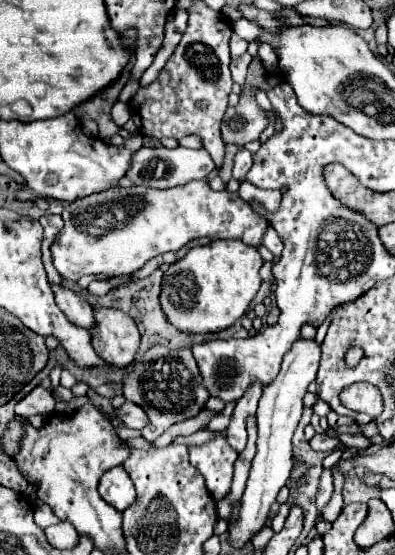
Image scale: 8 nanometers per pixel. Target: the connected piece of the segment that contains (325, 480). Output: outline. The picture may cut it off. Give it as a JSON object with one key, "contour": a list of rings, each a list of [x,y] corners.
{"contour":[[[322,469],[322,475],[320,475],[320,489],[318,489],[318,495],[316,495],[318,511],[322,511],[322,507],[328,503],[328,499],[332,497],[332,493],[334,493],[332,471],[330,471],[330,469]]]}

